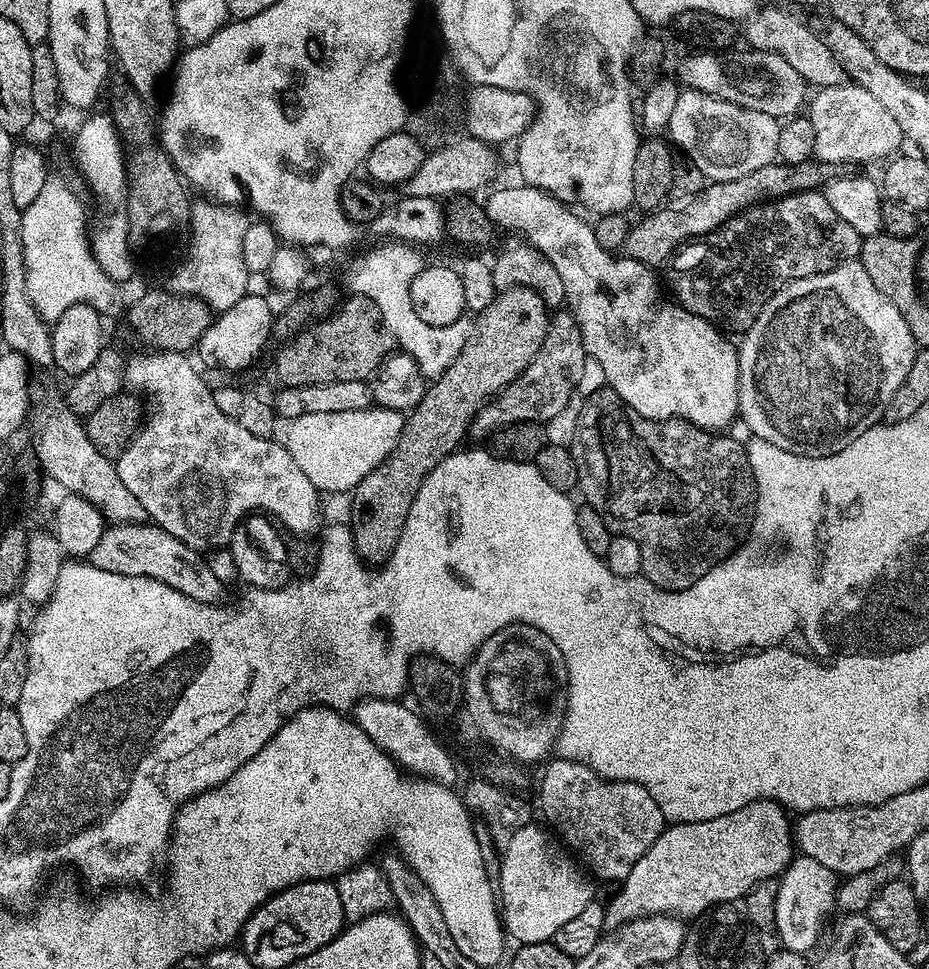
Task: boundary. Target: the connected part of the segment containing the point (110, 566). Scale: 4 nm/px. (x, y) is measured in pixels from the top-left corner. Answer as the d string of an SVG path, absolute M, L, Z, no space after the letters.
M145 522L142 524L112 524L105 527L104 533L86 557L87 563L98 570L110 570L110 574L126 574L127 576L149 576L182 594L188 598L194 598L194 602L203 604L219 605L220 600L226 592L226 586L214 578L214 573L210 571L207 559L197 549L186 546L186 542L180 542L174 538L174 534L166 534L156 524Z

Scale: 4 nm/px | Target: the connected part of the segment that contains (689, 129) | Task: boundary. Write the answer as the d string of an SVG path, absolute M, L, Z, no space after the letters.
M690 88L681 91L678 102L674 106L674 114L670 114L670 122L666 132L671 143L677 149L680 147L688 155L685 157L690 163L698 166L698 170L702 170L705 181L715 182L742 178L742 174L754 174L754 170L762 170L762 166L773 163L777 159L776 151L778 150L780 126L781 121L777 117L762 114L762 110L743 108L734 102L726 102L717 96Z

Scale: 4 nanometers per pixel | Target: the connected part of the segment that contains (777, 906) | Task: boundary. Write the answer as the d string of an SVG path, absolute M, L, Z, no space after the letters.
M800 854L778 877L778 898L774 902L774 932L780 935L785 949L790 952L811 953L820 934L824 915L837 903L838 877L814 858Z

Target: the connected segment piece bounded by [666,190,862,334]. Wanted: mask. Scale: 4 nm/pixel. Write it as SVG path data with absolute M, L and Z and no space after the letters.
M823 191L794 192L790 196L772 198L745 208L720 228L681 244L666 264L668 284L672 287L671 295L683 308L698 314L721 330L743 334L750 326L754 326L761 308L776 289L798 278L817 276L840 264L855 261L860 255L861 243L862 237L858 230L834 214L834 206L830 206Z

